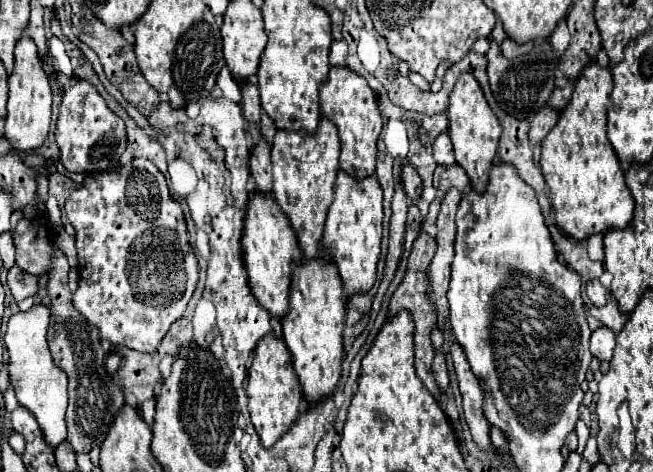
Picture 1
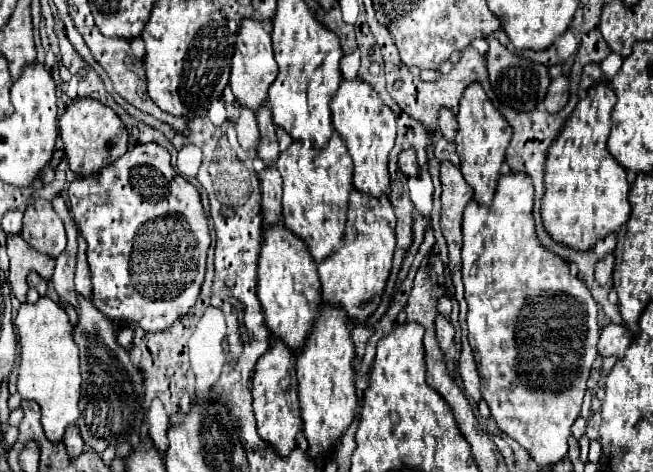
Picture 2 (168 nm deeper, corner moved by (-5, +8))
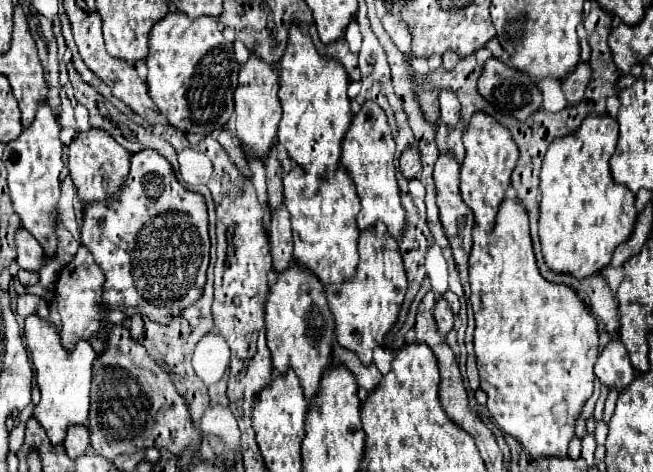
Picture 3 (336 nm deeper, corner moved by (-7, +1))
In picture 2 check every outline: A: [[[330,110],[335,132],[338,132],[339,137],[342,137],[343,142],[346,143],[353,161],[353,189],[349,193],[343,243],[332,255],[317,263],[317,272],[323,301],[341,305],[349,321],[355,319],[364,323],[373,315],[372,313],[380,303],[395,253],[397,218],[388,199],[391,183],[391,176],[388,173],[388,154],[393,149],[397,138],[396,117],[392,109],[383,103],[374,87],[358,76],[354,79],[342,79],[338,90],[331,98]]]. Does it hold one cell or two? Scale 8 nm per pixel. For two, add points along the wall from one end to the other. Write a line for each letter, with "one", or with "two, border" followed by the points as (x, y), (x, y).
A: two, border (353, 188), (372, 196), (385, 195), (387, 197)

